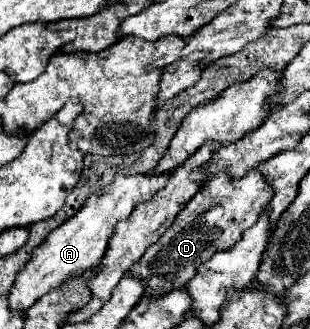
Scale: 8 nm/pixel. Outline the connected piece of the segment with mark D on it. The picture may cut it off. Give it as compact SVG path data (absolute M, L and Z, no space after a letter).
M254 167L242 179L226 179L226 175L214 175L208 179L188 205L178 213L174 225L146 249L144 257L130 269L134 277L144 279L146 295L164 295L176 287L184 287L214 253L232 247L242 233L252 227L260 213L272 201L270 183Z

